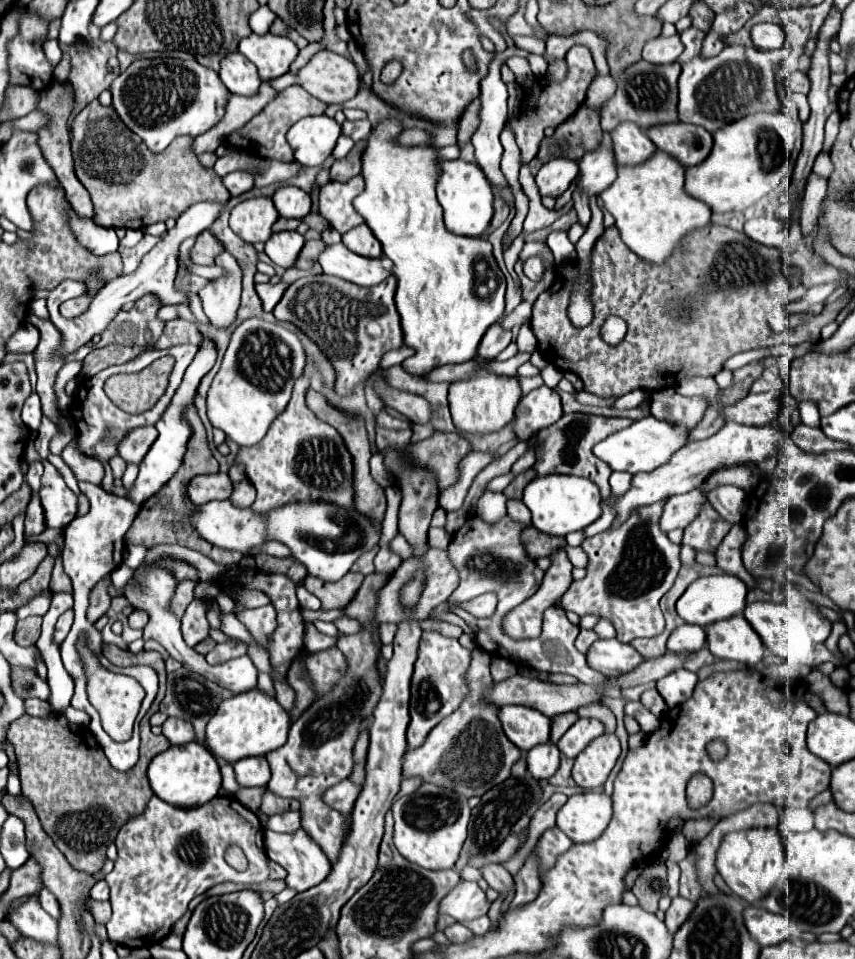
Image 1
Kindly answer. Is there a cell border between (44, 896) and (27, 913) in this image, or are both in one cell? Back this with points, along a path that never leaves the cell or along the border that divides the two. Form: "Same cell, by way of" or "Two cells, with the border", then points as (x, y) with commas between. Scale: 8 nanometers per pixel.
Two cells, with the border (37, 896), (38, 900), (40, 901), (41, 907), (43, 907), (43, 909), (47, 913), (49, 913), (51, 917), (53, 917), (53, 919), (58, 920)

